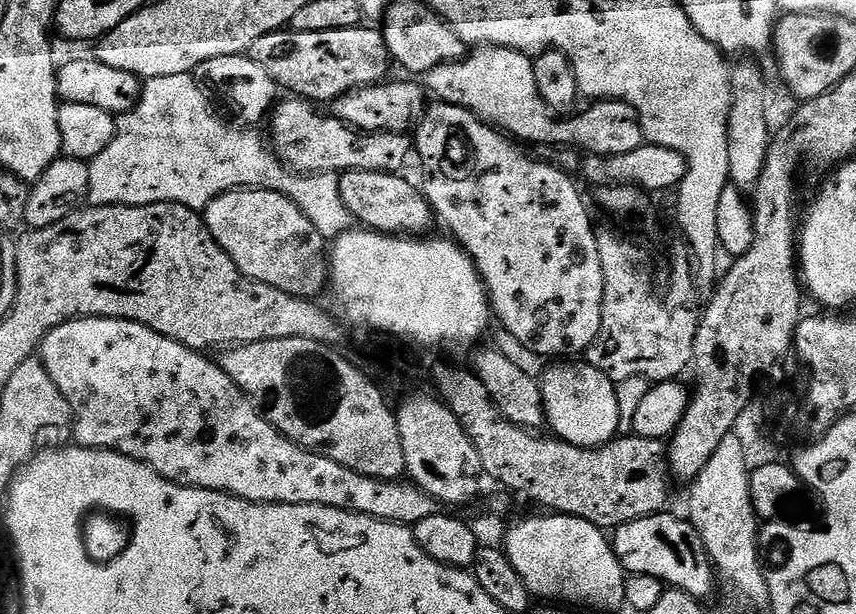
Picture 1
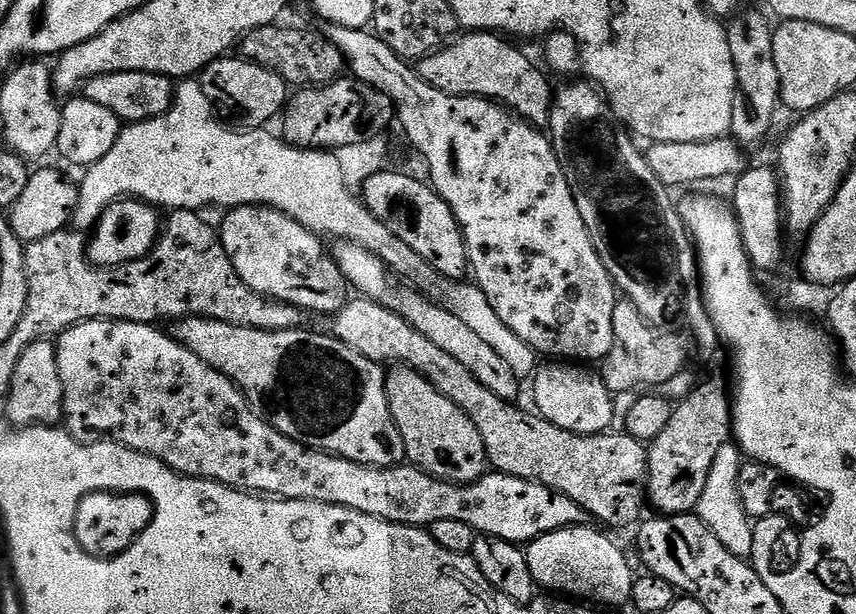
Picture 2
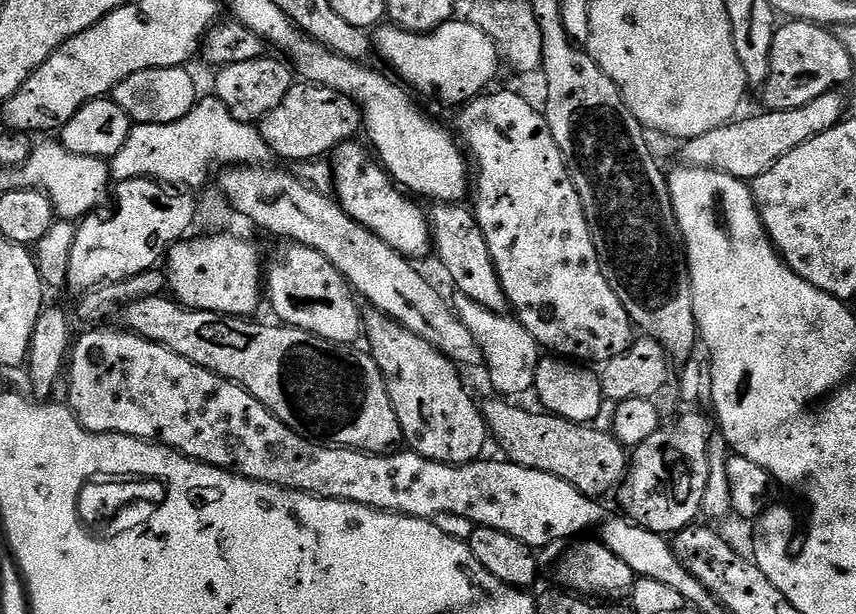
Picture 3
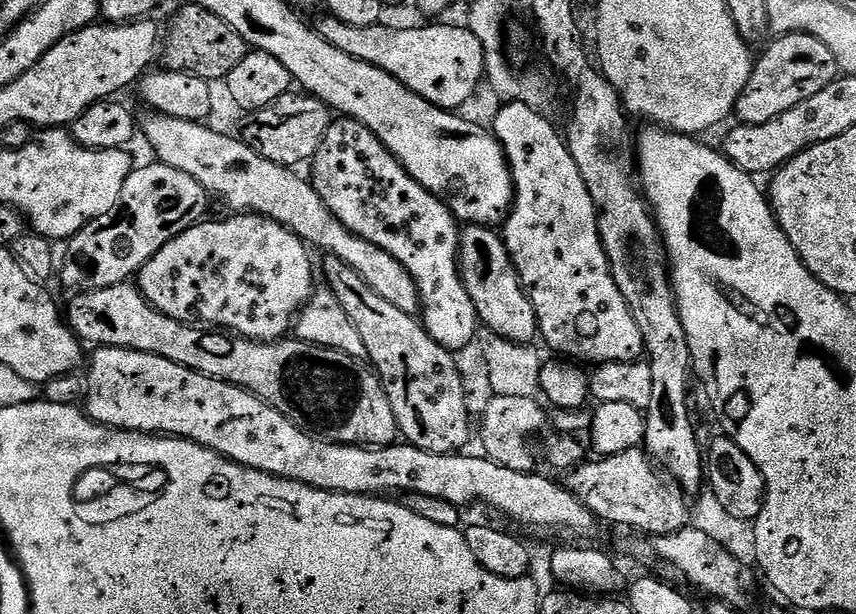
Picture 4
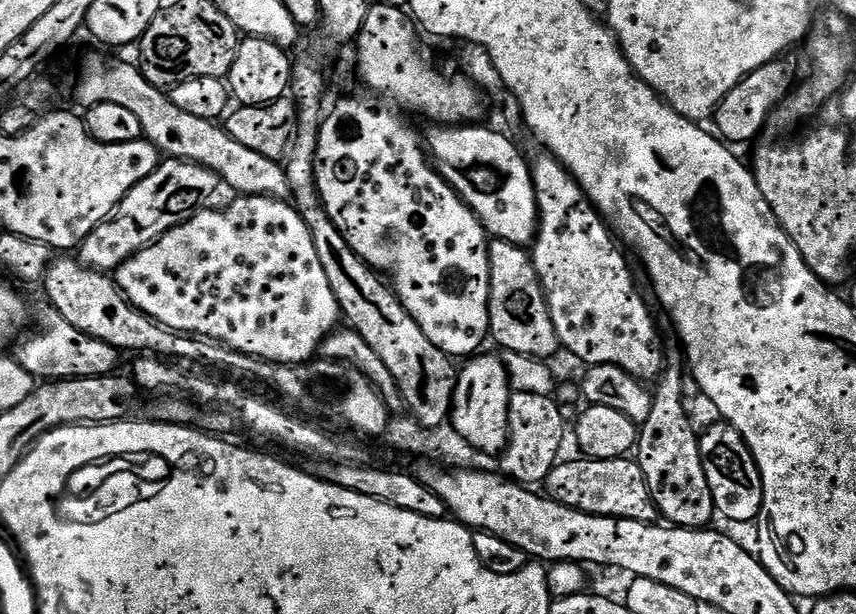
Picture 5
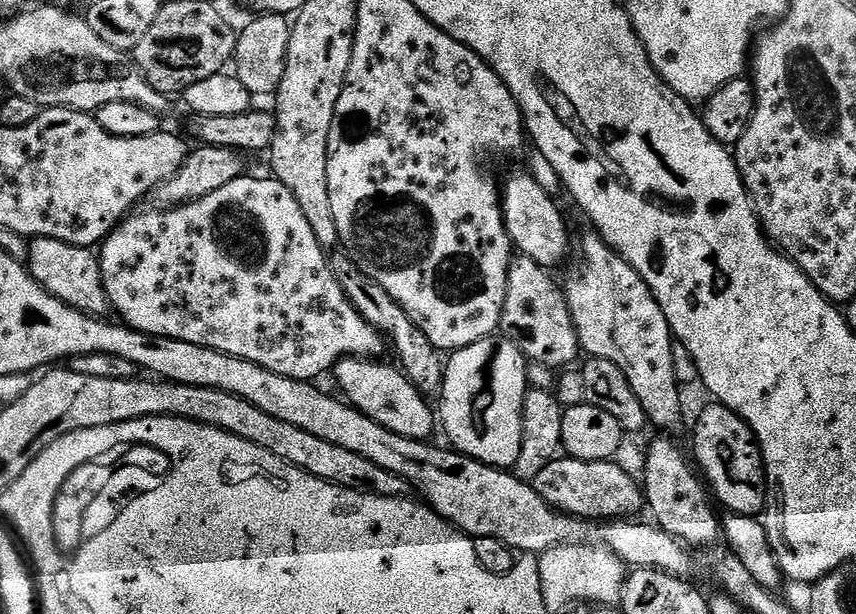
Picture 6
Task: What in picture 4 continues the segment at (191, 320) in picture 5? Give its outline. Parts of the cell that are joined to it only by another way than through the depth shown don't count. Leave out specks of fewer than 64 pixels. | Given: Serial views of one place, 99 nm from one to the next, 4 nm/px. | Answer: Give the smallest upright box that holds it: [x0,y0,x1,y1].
[138,214,314,340]

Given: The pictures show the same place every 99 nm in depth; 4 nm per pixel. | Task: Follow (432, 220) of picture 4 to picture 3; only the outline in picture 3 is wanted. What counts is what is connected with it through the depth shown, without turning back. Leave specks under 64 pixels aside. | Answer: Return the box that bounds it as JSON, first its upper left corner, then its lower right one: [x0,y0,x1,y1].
[332,142,430,256]

